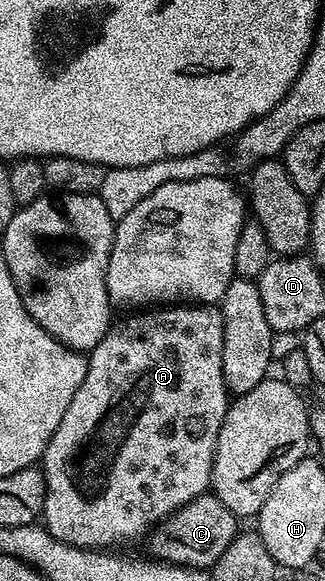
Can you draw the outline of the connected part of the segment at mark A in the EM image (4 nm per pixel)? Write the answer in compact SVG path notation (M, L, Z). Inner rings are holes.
M168 305L163 309L148 309L143 313L132 313L129 319L117 322L108 328L106 337L87 356L88 368L66 417L54 429L54 437L44 450L42 470L46 481L46 501L42 512L42 523L49 534L70 546L91 549L120 549L123 543L143 540L157 525L170 518L182 505L194 501L194 497L205 494L212 485L212 462L218 433L228 412L230 392L222 373L222 341L224 340L224 318L216 305Z

